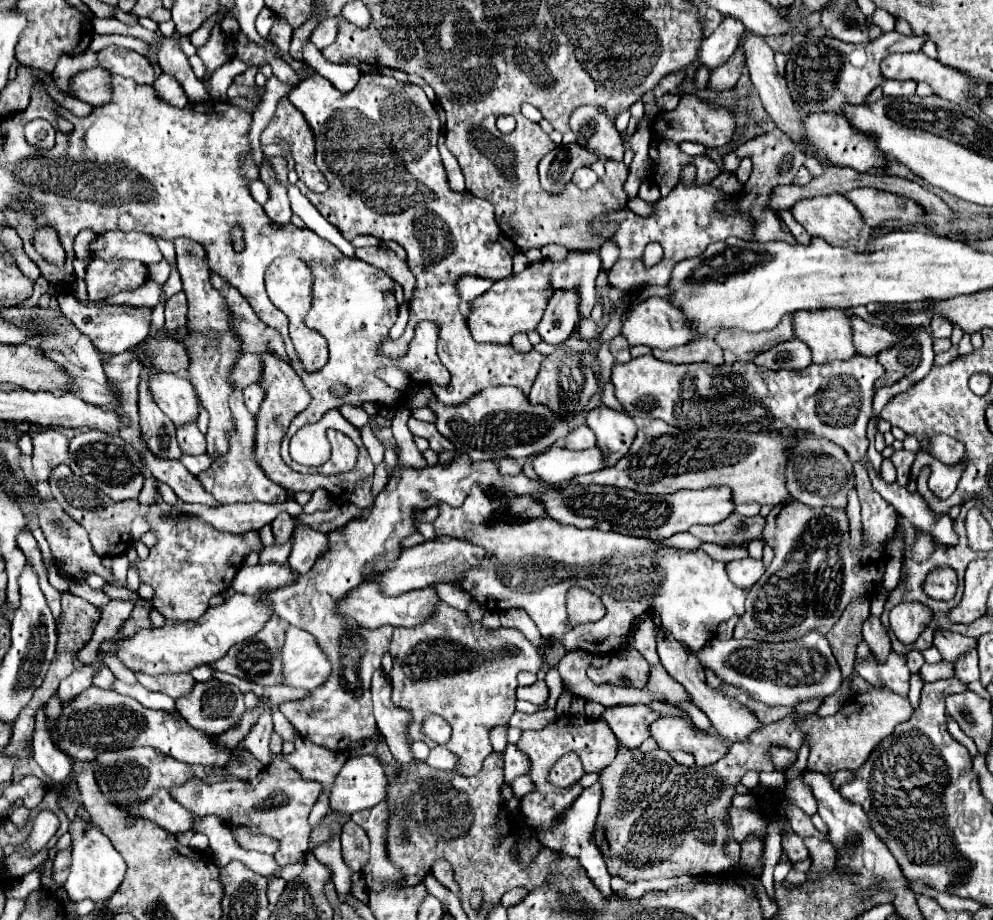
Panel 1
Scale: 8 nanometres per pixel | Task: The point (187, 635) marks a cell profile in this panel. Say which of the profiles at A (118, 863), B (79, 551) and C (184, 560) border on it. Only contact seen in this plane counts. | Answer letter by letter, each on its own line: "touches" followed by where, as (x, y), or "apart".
A: apart
B: apart
C: touches (189, 620)

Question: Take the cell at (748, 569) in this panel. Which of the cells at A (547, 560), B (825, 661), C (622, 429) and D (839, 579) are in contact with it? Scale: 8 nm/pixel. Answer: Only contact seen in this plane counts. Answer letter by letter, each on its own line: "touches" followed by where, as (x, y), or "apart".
A: touches (731, 579)
B: apart
C: apart
D: touches (757, 580)

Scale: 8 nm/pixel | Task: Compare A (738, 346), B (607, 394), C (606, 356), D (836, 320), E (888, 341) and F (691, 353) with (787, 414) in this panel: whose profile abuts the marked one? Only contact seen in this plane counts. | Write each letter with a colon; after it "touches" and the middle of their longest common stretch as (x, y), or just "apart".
A: touches (745, 360)
B: touches (615, 395)
C: touches (610, 369)
D: touches (835, 359)
E: touches (868, 356)
F: touches (685, 363)

